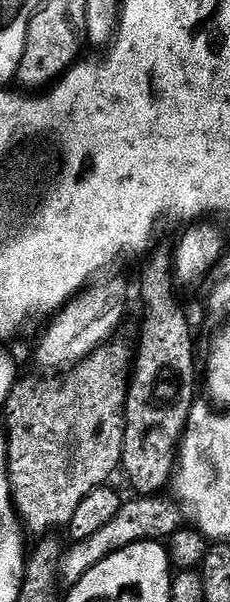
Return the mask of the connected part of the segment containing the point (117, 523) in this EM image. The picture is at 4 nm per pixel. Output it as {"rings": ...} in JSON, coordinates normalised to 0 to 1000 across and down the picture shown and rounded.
{"rings":[[[626,822],[583,826],[587,831],[548,832],[522,844],[522,849],[491,859],[465,872],[452,872],[430,884],[374,889],[348,895],[304,915],[300,912],[270,925],[265,945],[257,949],[270,965],[296,968],[300,973],[322,973],[361,955],[396,944],[430,939],[461,929],[465,924],[535,909],[561,907],[570,902],[613,899],[670,899],[683,895],[722,895],[748,892],[757,882],[778,877],[774,867],[796,860],[796,850],[770,844],[774,836],[761,836],[709,827],[717,824]]]}

